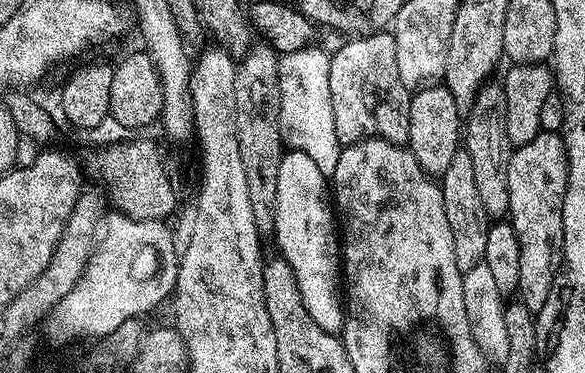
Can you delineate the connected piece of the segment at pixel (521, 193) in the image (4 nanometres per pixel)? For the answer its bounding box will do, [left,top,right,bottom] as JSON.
[507,131,568,313]

